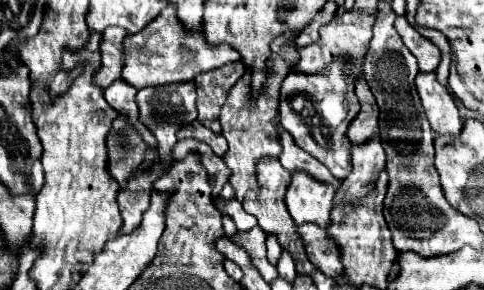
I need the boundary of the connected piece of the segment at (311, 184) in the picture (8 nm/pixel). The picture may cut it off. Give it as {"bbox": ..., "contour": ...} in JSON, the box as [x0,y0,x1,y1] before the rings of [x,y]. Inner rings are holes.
{"bbox":[285,174,335,228],"contour":[[[293,174],[293,182],[285,194],[285,204],[295,224],[313,222],[327,228],[333,196],[335,190],[329,184],[317,182],[307,174]]]}

